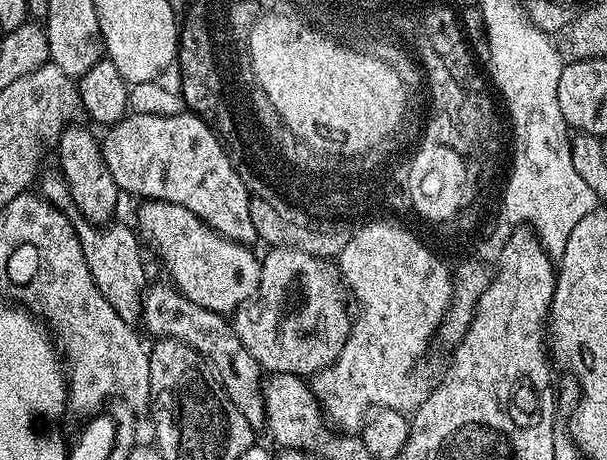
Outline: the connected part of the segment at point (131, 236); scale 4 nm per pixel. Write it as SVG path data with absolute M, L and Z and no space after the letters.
M86 221L78 224L81 253L85 253L85 265L89 265L89 273L101 289L101 297L113 305L113 313L121 317L121 321L135 325L143 314L143 300L148 290L147 267L143 264L143 251L139 248L140 236L134 226L126 227L120 221L110 225L92 225Z

